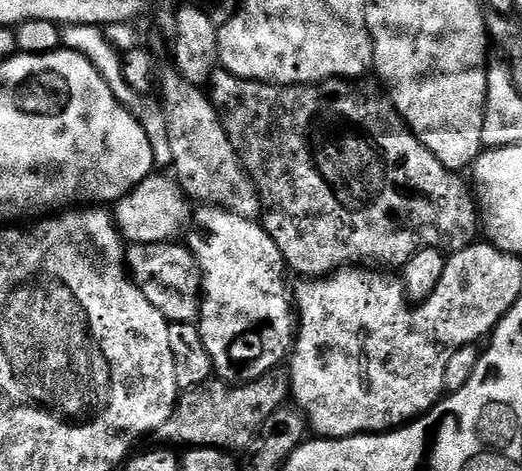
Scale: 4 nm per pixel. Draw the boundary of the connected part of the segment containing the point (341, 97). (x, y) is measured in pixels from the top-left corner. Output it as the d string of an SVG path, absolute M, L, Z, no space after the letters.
M221 68L214 72L214 90L209 91L210 100L228 132L228 140L232 140L232 148L236 148L240 156L242 167L258 190L258 198L262 201L260 224L266 229L268 236L276 240L276 248L280 248L287 267L306 280L324 278L337 270L345 270L347 266L373 264L378 268L401 268L408 264L408 260L412 260L412 256L416 256L416 252L424 248L443 252L462 250L465 246L473 246L480 234L480 211L467 179L465 182L461 173L444 168L444 164L440 164L440 160L436 160L436 156L432 156L432 152L428 152L428 148L424 148L424 144L420 144L418 137L406 127L405 120L398 114L389 97L377 85L365 86L364 83L362 80L332 78L313 86L274 86L270 82L241 78Z

